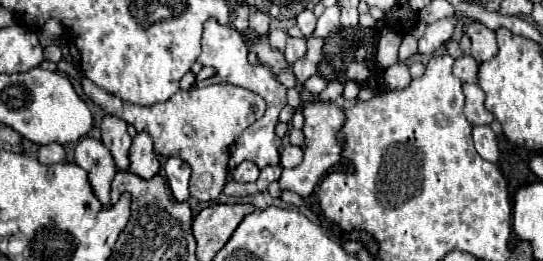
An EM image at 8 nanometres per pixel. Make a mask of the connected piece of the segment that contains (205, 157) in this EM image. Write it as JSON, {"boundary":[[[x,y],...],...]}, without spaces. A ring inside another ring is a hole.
{"boundary":[[[75,44],[63,46],[63,58],[73,64],[79,72],[79,82],[83,86],[83,92],[99,104],[107,114],[123,116],[129,124],[137,128],[137,132],[145,130],[151,134],[155,153],[167,158],[177,156],[185,160],[191,166],[191,180],[189,180],[189,194],[191,198],[199,202],[215,202],[219,194],[223,192],[225,178],[227,178],[227,162],[231,154],[231,146],[241,136],[241,132],[251,126],[255,120],[259,120],[265,112],[265,100],[245,88],[239,86],[227,86],[227,84],[213,84],[205,88],[189,88],[189,90],[177,90],[171,98],[159,104],[141,106],[141,104],[129,104],[121,100],[119,96],[113,96],[105,92],[103,88],[95,86],[77,66],[79,52]],[[185,126],[191,126],[193,130],[189,134],[183,132]]]}

